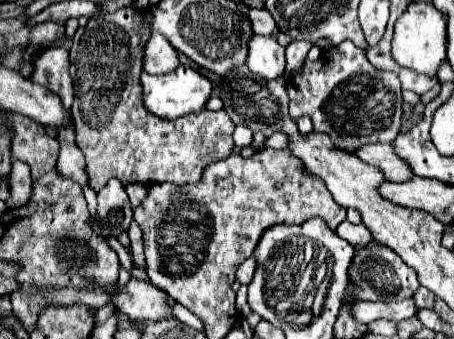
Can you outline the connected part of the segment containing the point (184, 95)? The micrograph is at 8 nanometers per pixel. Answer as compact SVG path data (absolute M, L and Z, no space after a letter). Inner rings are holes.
M179 66L177 70L173 70L169 74L161 74L161 76L151 76L151 74L143 72L141 86L143 86L143 102L145 102L147 110L153 112L155 116L161 116L167 120L187 116L187 114L197 114L197 112L205 110L205 104L211 98L211 92L215 88L207 76L203 76L201 72L197 72L191 66Z

